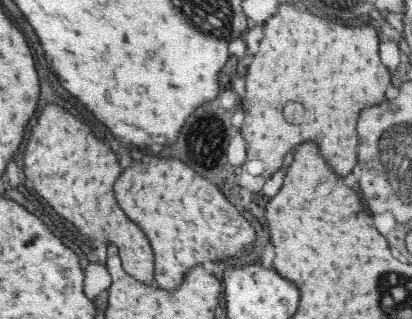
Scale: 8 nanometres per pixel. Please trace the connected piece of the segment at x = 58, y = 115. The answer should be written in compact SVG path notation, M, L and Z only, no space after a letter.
M56 104L46 106L38 116L38 124L30 130L24 150L24 172L32 182L32 188L38 190L60 216L73 222L80 234L88 236L92 241L99 240L102 244L115 244L121 265L130 276L145 284L155 283L152 282L154 256L150 242L144 232L126 218L114 198L114 184L122 168L114 152L110 152L102 140L96 140L86 124Z

